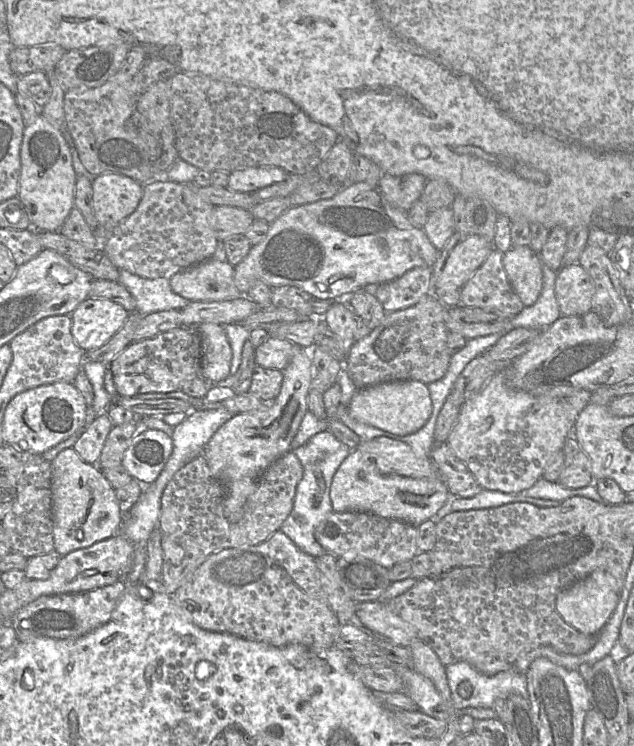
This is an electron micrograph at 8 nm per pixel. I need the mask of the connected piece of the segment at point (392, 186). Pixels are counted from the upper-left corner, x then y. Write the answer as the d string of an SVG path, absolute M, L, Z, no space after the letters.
M383 173L378 189L390 205L407 212L421 197L426 182L427 178L418 173L404 175Z

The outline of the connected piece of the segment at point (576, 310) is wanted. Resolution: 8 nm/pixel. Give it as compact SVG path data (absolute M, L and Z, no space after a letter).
M579 262L563 265L555 281L555 294L563 316L578 316L591 311L595 286Z

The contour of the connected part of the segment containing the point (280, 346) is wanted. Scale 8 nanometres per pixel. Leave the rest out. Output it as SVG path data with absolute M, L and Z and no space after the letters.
M270 336L255 348L255 363L264 368L283 370L295 353L295 347L297 346L288 340Z

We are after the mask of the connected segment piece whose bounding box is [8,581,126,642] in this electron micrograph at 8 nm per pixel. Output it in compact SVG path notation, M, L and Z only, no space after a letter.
M125 581L81 593L45 595L19 609L11 621L20 642L35 638L75 639L107 623L126 589Z

